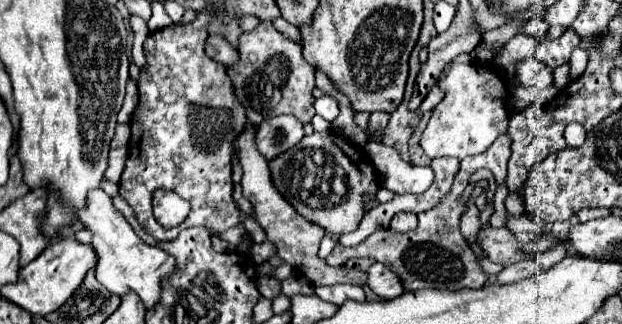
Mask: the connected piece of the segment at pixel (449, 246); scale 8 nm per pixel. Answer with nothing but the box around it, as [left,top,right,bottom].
[327,134,511,290]

